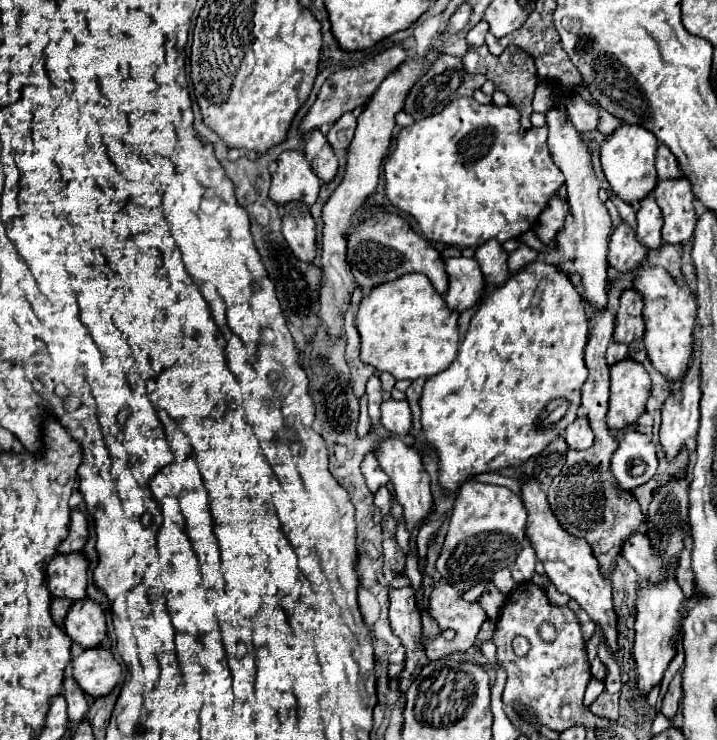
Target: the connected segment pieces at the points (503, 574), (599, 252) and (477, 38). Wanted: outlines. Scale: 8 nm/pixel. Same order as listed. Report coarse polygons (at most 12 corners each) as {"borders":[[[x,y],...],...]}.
{"borders":[[[500,570],[492,582],[502,594],[516,588],[510,570]],[[546,112],[569,213],[558,268],[582,276],[590,308],[604,308],[610,216],[580,132]],[[480,22],[468,32],[470,46],[484,44],[488,22]]]}

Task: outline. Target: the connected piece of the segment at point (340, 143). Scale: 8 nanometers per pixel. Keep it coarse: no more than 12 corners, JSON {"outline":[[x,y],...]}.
{"outline":[[352,112],[340,116],[326,134],[334,150],[346,150],[356,130]]}

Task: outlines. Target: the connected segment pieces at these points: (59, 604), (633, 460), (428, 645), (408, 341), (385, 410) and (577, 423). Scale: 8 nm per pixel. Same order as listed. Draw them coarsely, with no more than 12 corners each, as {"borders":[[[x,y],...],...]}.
{"borders":[[[52,598],[50,614],[62,628],[72,600]],[[628,430],[612,454],[612,476],[632,492],[656,474],[656,446]],[[444,580],[430,594],[430,612],[440,630],[456,630],[424,642],[426,656],[468,650],[486,620],[476,602],[464,602]],[[424,274],[362,296],[360,360],[430,378],[458,352],[458,314]],[[386,400],[380,406],[382,426],[406,436],[412,412],[406,400]],[[578,416],[564,440],[574,450],[588,450],[594,442],[586,416]]]}

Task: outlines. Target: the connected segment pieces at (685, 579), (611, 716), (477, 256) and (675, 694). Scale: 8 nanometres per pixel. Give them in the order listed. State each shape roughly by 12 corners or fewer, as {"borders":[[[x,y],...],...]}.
{"borders":[[[682,548],[674,570],[682,592],[692,598],[694,576],[690,550]],[[602,692],[590,712],[606,720],[618,718],[618,694]],[[488,240],[474,252],[486,284],[508,280],[508,254],[498,240]],[[676,672],[662,700],[662,712],[672,718],[682,698],[682,680]]]}

